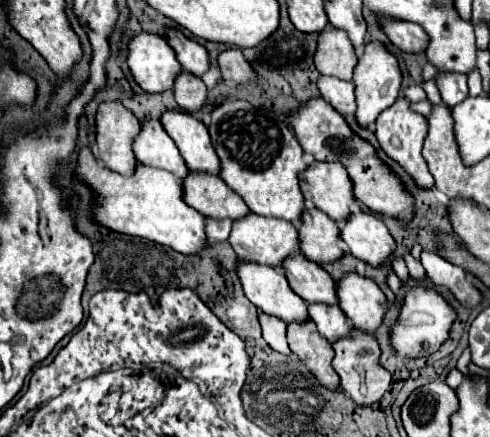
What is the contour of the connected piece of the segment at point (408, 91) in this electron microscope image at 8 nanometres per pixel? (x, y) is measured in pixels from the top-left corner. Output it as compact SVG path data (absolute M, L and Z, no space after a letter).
M410 85L410 87L404 87L402 89L402 97L406 97L408 101L422 101L422 99L426 99L426 93L424 93L424 89L420 87L420 85Z

